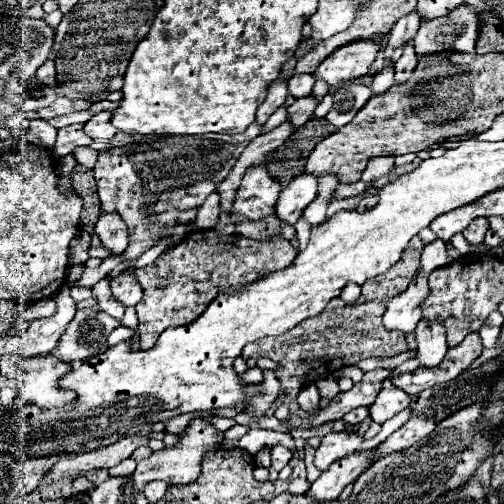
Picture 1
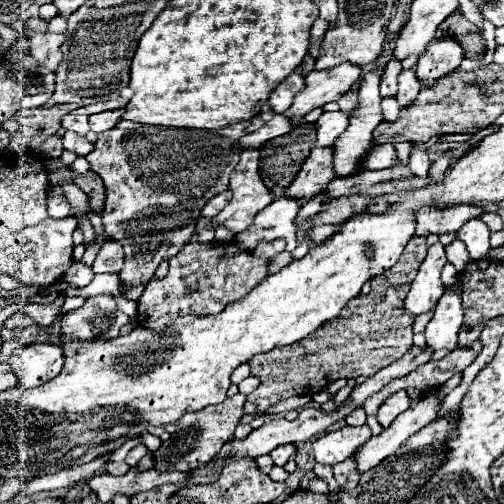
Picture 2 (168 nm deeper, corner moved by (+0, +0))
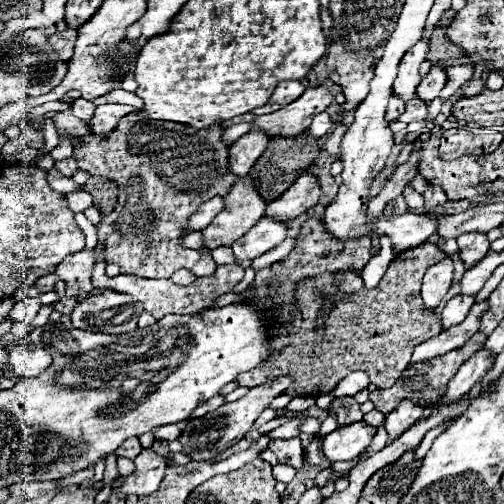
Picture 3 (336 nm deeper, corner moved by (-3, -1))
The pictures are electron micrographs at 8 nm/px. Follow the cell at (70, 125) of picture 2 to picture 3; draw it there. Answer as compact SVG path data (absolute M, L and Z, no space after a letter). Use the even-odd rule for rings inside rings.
M76 100L74 102L74 106L72 106L72 112L78 116L78 118L82 118L82 120L90 120L92 118L92 114L94 114L94 108L96 108L96 104L92 102L92 100Z

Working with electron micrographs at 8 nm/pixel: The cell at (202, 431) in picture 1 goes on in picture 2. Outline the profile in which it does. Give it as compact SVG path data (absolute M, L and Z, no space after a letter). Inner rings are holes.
M237 393L235 397L227 397L221 405L209 405L197 413L185 413L185 417L177 421L177 427L183 427L183 429L173 433L153 453L153 469L155 471L185 471L185 469L197 469L207 465L219 453L219 449L233 439L233 431L243 415L245 401L247 401L245 395Z

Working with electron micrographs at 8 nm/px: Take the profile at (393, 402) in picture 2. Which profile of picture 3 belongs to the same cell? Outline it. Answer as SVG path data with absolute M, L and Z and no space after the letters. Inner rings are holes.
M410 400L400 402L398 410L390 412L386 416L386 430L388 430L390 440L400 438L400 434L404 434L404 430L408 430L410 426L414 426L422 418L424 418L424 408L422 406L410 402Z

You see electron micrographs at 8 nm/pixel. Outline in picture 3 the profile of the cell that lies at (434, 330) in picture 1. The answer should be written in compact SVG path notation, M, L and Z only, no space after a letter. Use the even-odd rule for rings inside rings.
M458 294L452 300L448 300L444 310L442 310L444 328L450 328L450 326L464 322L464 318L466 318L466 314L474 302L476 302L476 296L466 296L466 294Z

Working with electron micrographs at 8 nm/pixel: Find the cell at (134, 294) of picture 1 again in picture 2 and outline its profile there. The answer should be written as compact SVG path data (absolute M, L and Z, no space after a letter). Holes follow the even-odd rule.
M119 121L113 129L99 133L95 149L87 155L91 169L105 183L105 209L103 225L109 239L117 239L125 249L125 265L119 273L125 285L141 285L151 279L155 269L163 259L173 257L185 243L189 243L195 221L203 205L217 193L229 187L229 177L239 161L239 139L245 137L249 123L229 125L219 131L201 131L201 129L165 129L149 127L133 121Z

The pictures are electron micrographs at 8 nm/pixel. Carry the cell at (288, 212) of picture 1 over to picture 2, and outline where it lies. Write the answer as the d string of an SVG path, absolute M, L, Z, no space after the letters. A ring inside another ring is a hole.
M279 197L269 207L265 207L255 217L255 223L247 231L239 233L235 237L235 241L243 249L253 251L259 241L273 241L273 239L281 237L286 241L285 250L292 252L298 245L295 217L297 217L299 211L301 211L301 201L299 199Z

